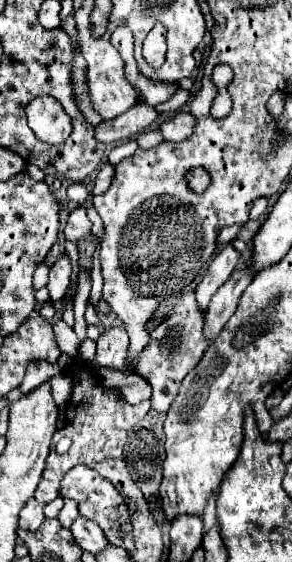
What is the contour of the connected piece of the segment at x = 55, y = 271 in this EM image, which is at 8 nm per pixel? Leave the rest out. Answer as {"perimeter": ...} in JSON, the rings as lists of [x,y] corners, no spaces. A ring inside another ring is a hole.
{"perimeter":[[[63,256],[61,260],[57,260],[51,266],[51,272],[49,272],[47,288],[49,288],[50,299],[53,302],[57,302],[65,296],[65,290],[69,286],[69,276],[71,276],[71,264],[69,264],[69,258]]]}

